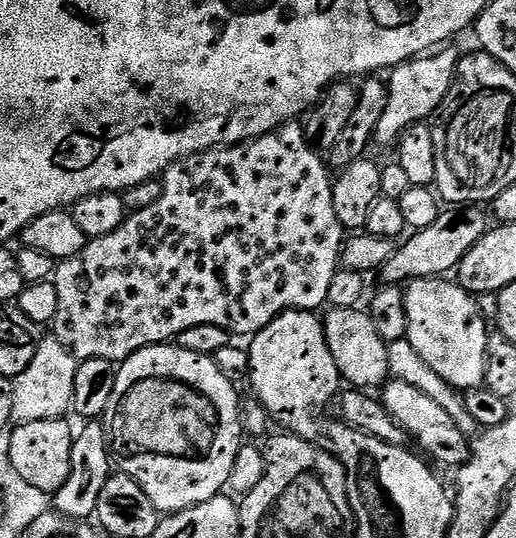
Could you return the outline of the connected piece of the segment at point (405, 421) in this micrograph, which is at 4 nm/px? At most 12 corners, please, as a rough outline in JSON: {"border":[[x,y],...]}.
{"border":[[391,380],[381,401],[428,459],[458,468],[469,439],[432,397]]}

